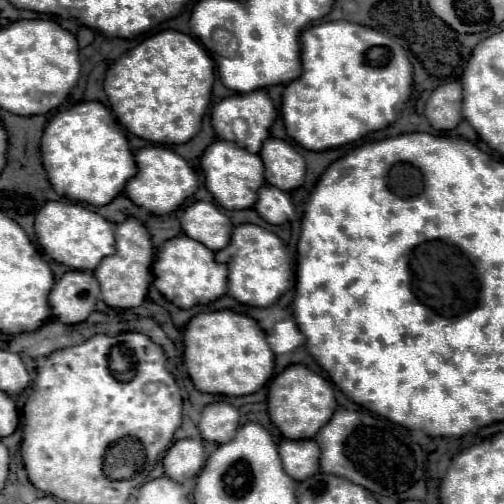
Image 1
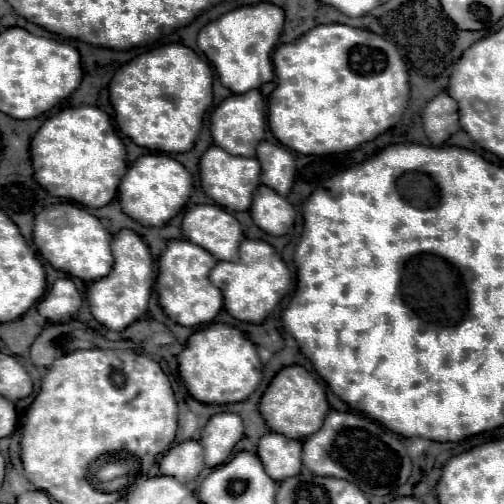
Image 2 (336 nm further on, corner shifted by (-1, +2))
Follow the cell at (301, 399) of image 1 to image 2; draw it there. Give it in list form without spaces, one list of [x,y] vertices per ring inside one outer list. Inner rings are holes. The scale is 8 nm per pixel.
[[[287,366],[279,370],[277,376],[271,380],[269,388],[261,398],[259,412],[273,432],[295,440],[305,440],[307,436],[315,434],[315,430],[319,430],[325,414],[329,412],[329,404],[325,390],[315,378],[315,374],[311,374],[303,366]]]

